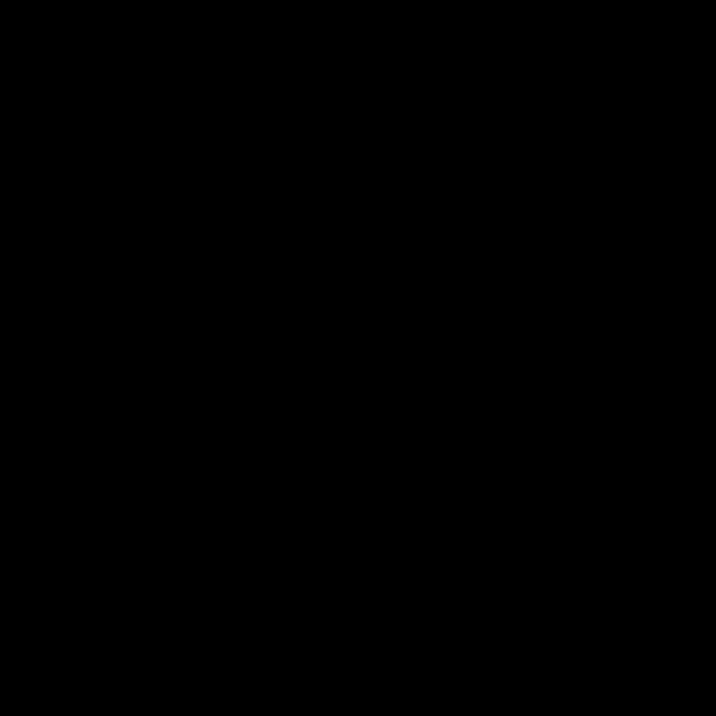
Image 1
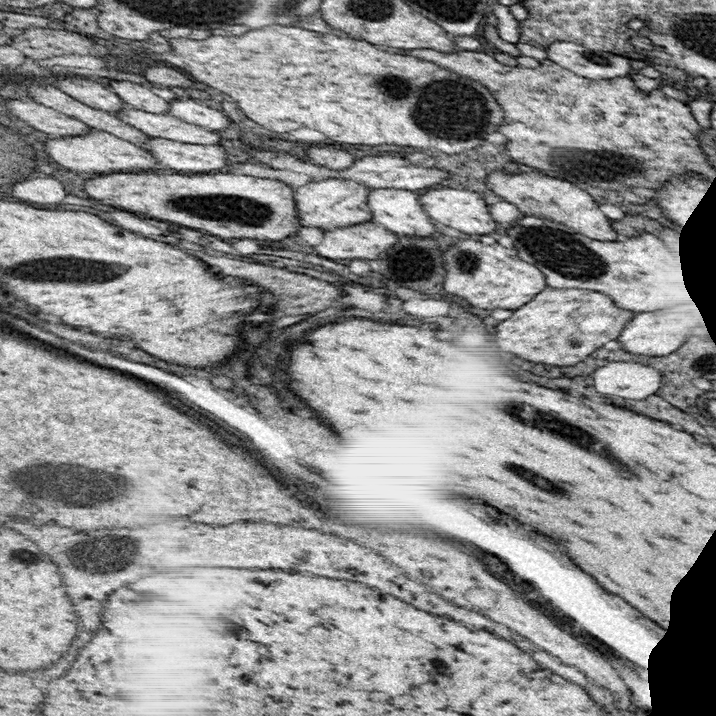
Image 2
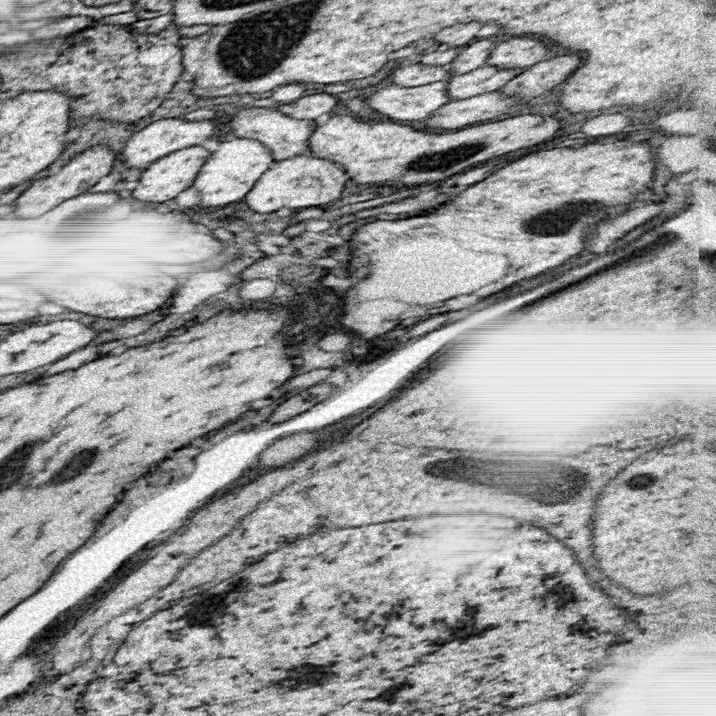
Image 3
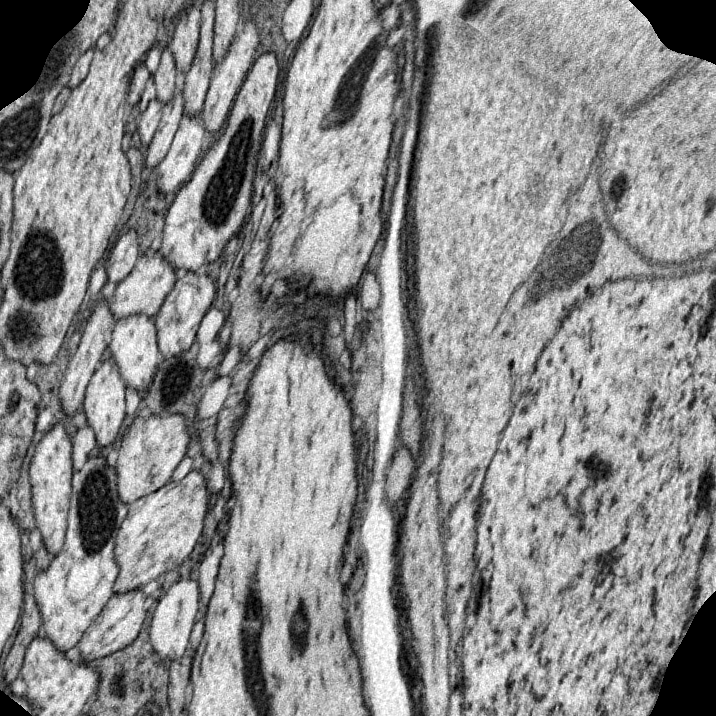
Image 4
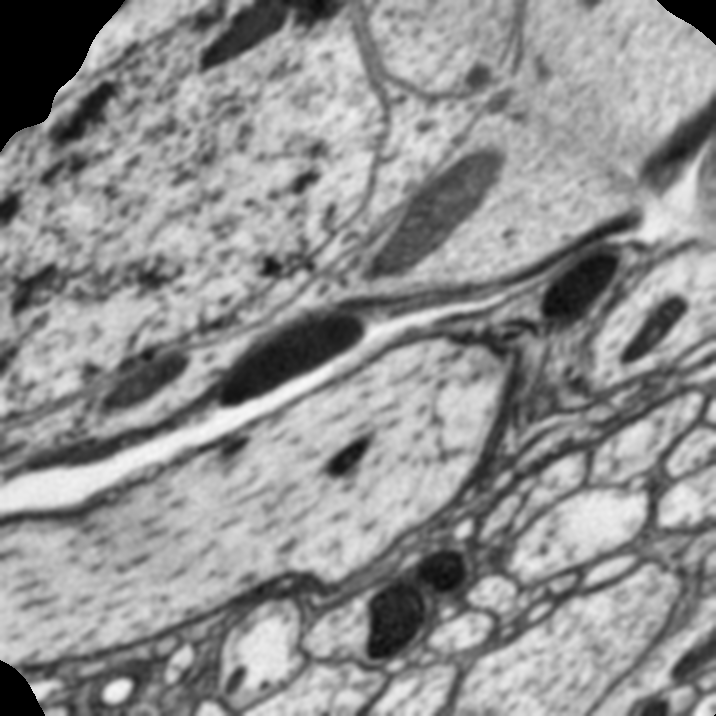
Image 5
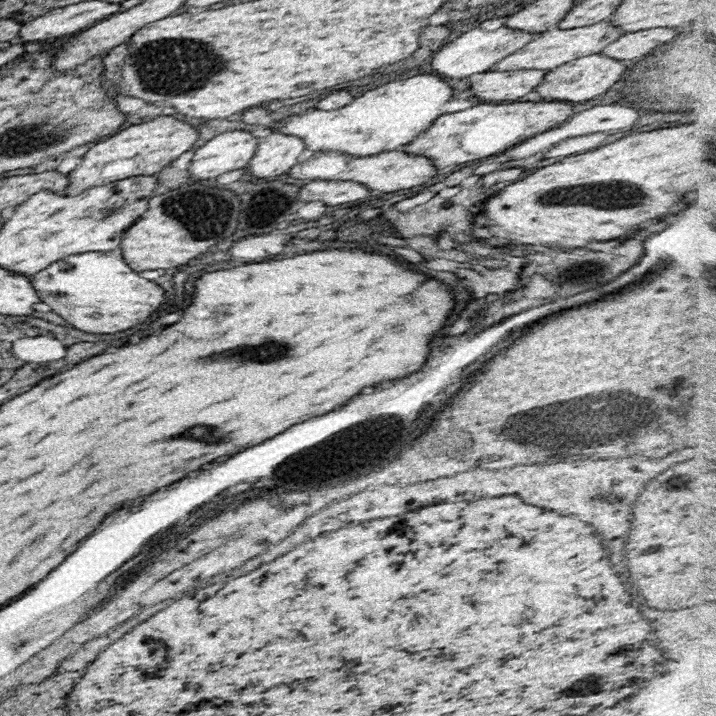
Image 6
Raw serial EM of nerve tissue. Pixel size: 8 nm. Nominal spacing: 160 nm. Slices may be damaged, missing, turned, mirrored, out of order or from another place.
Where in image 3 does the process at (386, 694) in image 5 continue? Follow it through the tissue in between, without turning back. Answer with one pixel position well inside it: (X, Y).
(77, 176)

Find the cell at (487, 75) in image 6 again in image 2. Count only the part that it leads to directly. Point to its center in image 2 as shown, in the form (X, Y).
(193, 158)

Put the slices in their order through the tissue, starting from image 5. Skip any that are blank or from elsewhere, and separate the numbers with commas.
5, 6, 2, 4, 3

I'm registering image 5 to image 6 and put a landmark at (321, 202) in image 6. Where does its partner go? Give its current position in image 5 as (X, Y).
(473, 534)

